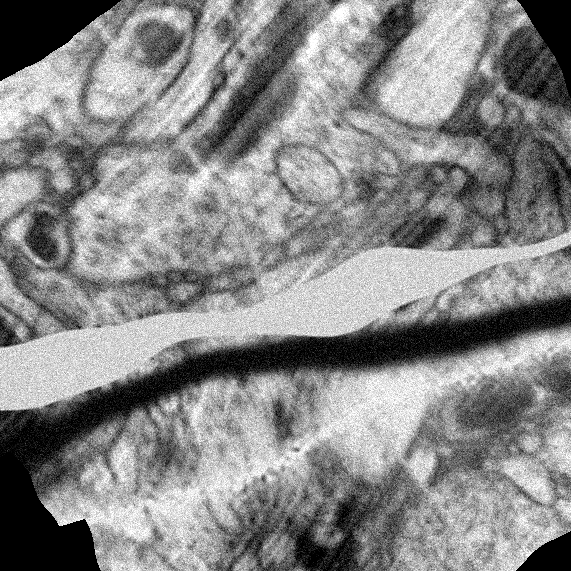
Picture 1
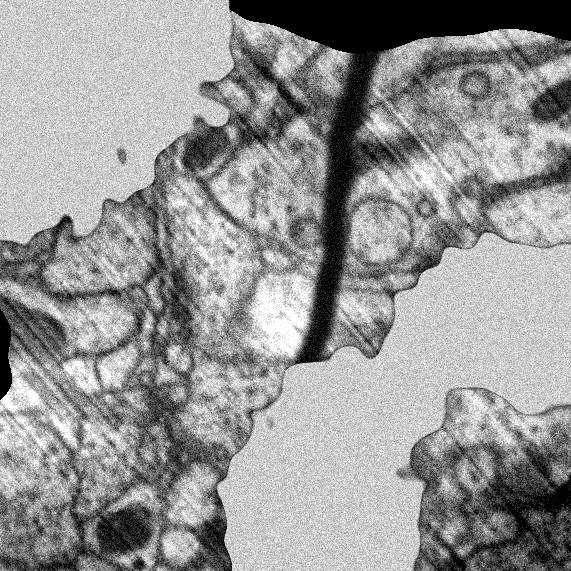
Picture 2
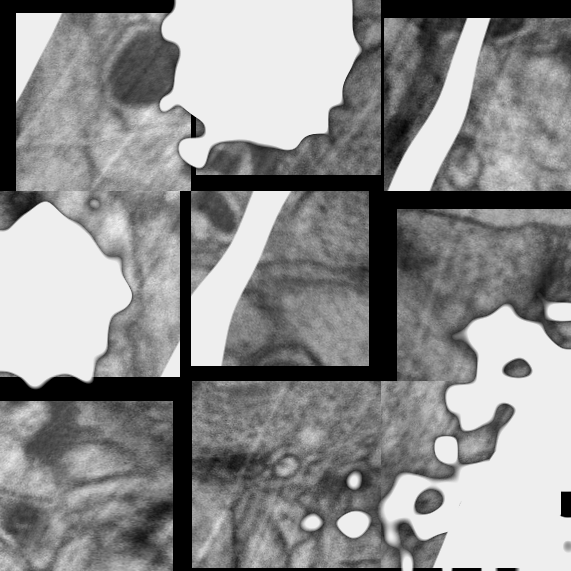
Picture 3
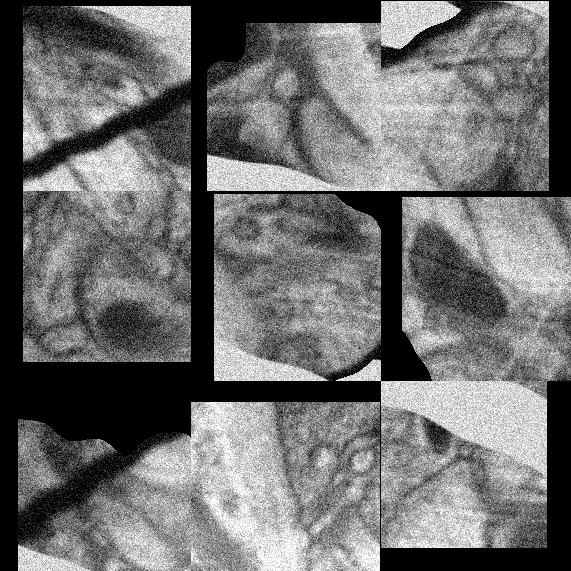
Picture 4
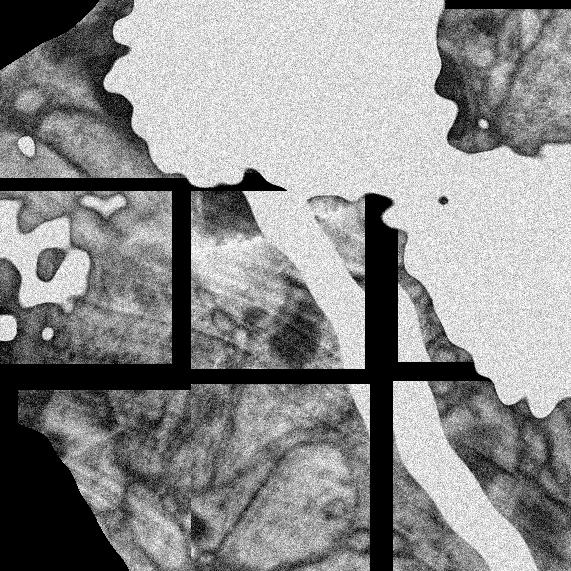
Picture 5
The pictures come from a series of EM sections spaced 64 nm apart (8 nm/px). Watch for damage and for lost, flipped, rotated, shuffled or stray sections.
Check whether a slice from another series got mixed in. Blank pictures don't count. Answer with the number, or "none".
none

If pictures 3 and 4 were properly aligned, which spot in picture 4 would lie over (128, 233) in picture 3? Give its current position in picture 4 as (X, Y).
(329, 95)

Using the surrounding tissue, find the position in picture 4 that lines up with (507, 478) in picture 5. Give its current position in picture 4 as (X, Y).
(90, 303)

